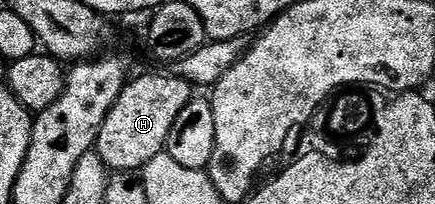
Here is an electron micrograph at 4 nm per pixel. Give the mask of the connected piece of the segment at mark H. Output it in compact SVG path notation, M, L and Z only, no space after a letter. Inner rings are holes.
M175 73L144 74L125 85L118 100L104 118L96 136L94 151L112 172L140 172L168 145L174 119L194 97L194 87Z

